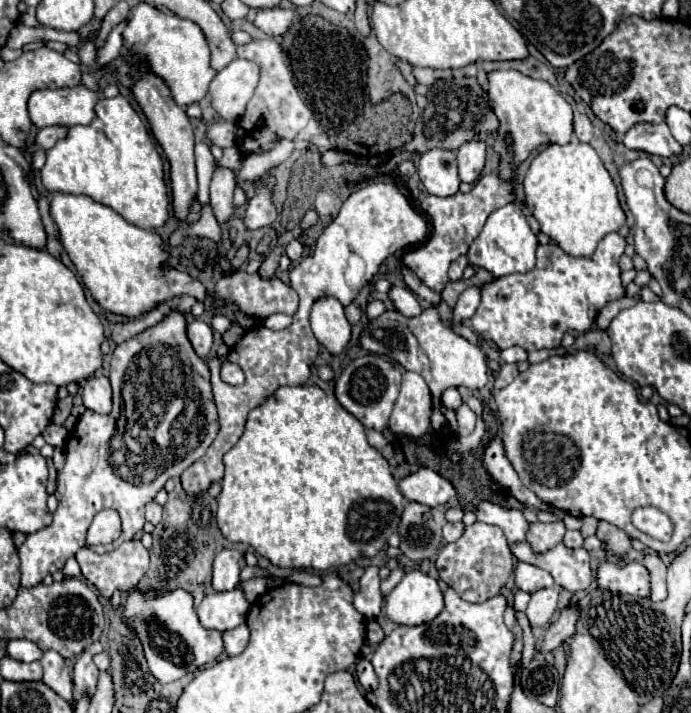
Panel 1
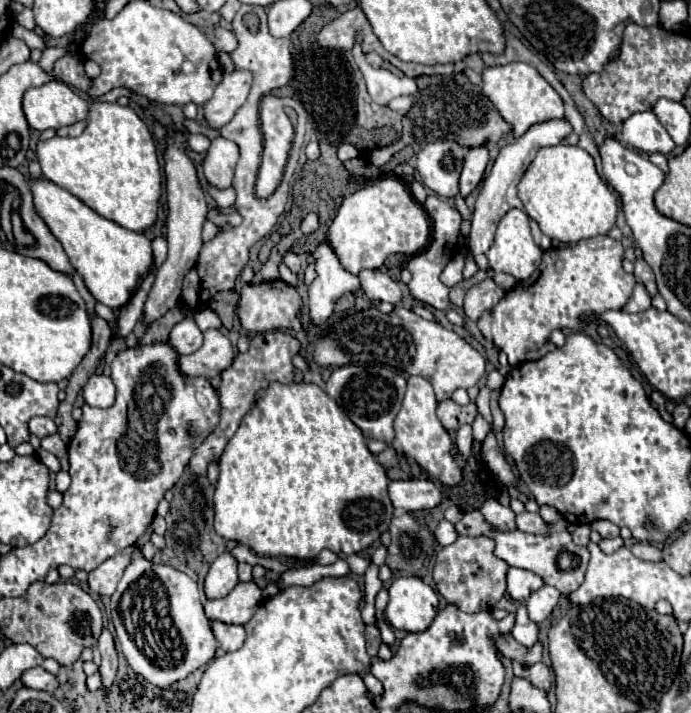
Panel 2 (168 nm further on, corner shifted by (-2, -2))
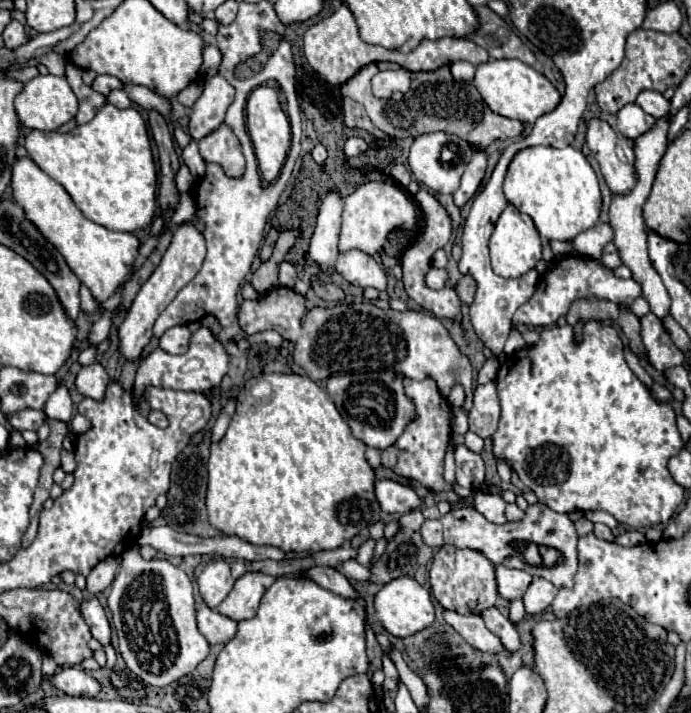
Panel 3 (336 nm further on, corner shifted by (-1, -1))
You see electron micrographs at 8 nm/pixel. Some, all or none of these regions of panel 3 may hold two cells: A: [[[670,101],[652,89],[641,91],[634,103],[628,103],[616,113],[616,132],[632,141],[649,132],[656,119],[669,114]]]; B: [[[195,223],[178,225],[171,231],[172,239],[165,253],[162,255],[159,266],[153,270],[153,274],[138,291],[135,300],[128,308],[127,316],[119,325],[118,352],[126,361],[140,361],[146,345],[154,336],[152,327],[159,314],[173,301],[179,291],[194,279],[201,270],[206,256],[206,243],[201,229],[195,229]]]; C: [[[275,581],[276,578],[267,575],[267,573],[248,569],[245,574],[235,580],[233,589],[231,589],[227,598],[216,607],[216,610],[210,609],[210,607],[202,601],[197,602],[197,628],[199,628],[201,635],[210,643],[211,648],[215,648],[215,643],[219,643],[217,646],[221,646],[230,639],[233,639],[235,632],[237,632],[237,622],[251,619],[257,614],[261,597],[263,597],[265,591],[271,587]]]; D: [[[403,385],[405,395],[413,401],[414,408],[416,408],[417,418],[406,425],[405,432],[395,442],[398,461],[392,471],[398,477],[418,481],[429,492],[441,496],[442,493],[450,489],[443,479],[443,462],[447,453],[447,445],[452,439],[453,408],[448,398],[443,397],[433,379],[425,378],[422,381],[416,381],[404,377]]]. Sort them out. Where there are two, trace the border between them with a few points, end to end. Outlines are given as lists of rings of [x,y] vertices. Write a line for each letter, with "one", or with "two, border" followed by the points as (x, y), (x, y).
A: two, border (634, 103), (638, 104), (655, 119)
B: one
C: two, border (216, 611), (226, 616), (236, 622)
D: one

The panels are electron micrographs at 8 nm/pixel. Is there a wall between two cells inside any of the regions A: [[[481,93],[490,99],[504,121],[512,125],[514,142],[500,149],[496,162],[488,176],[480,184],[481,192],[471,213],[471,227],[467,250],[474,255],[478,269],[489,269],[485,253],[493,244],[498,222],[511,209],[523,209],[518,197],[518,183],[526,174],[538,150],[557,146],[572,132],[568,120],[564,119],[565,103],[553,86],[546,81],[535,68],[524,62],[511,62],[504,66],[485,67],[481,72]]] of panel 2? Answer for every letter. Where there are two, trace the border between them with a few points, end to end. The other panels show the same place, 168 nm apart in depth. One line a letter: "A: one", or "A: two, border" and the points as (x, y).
A: two, border (563, 119), (550, 119), (535, 123), (516, 139)

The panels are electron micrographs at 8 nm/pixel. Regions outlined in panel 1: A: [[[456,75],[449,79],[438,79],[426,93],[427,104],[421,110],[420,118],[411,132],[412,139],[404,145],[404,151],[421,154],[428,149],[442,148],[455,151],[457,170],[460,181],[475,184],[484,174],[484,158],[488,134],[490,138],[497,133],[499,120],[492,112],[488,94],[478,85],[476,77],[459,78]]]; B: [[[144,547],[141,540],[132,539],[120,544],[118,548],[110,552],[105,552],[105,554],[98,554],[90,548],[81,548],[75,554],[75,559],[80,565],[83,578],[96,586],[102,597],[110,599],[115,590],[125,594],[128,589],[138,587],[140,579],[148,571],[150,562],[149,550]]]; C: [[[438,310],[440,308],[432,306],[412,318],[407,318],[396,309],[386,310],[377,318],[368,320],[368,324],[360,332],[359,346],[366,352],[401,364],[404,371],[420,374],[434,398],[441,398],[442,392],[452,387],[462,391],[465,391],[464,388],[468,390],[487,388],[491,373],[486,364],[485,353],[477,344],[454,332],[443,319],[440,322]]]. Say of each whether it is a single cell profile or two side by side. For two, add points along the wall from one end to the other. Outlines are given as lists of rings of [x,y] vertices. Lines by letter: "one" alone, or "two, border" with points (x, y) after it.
A: two, border (486, 142), (484, 140), (464, 142), (455, 151)
B: one
C: one

